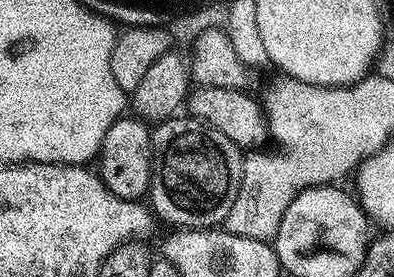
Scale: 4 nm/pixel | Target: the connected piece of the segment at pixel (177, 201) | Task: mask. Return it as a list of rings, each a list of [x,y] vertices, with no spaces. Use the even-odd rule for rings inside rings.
[[[176,115],[168,121],[160,121],[151,129],[151,188],[149,205],[154,216],[168,221],[171,227],[185,229],[210,229],[224,224],[233,207],[233,199],[237,199],[237,191],[241,191],[241,175],[243,174],[244,150],[229,139],[229,135],[221,135],[213,127],[195,120],[190,115]]]

